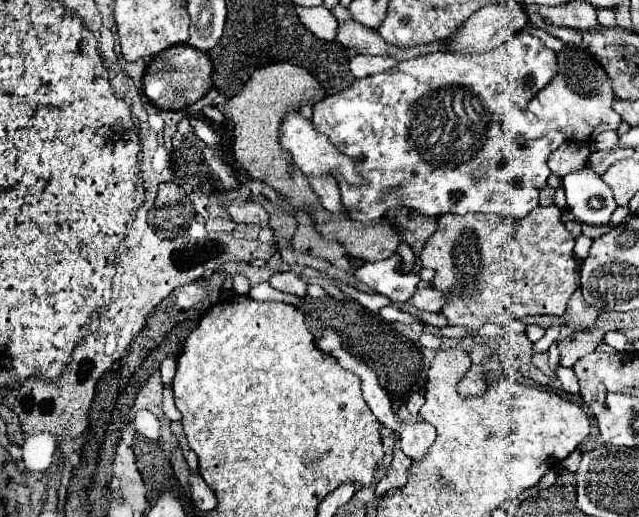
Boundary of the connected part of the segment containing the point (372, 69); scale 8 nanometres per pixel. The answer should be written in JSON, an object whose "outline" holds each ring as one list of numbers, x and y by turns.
{"outline":[[355,56,349,66,351,66,351,74,355,78,365,78,365,76,395,68,397,60,389,58,389,56]]}

